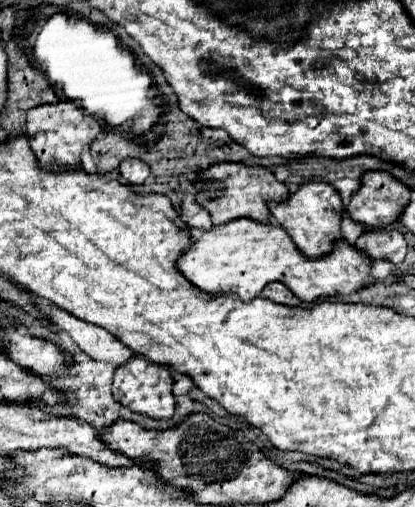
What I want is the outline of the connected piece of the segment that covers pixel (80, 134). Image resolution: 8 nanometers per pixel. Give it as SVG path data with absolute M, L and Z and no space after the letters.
M73 102L43 104L31 108L27 114L27 140L37 156L37 162L45 170L77 170L81 168L81 152L85 146L91 146L93 140L103 132L101 124L77 108Z

